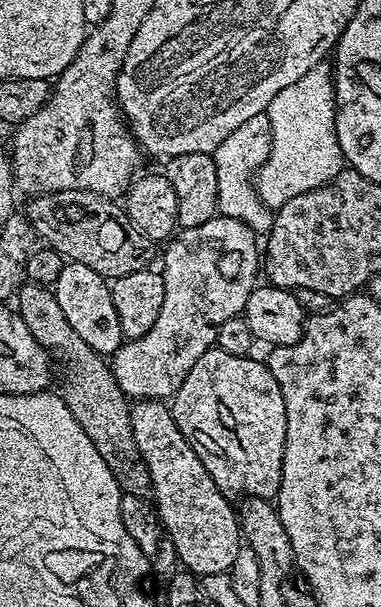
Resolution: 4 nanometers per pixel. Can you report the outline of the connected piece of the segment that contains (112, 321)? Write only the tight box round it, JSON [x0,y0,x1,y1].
[51,261,126,357]

